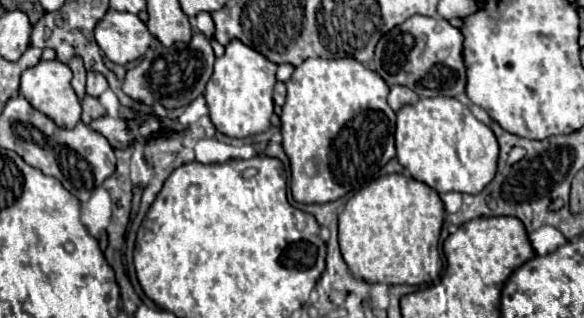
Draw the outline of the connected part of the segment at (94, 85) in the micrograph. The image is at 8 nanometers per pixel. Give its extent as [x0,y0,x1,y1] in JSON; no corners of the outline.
[87,73,107,97]

